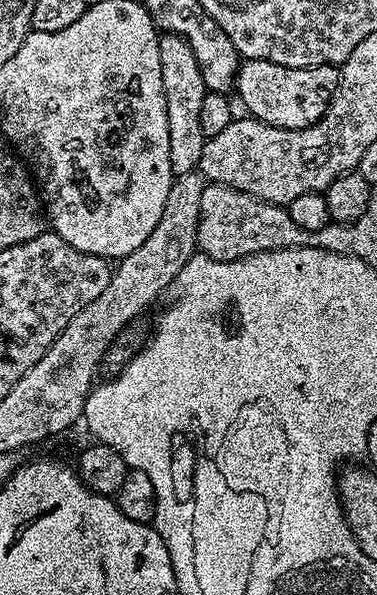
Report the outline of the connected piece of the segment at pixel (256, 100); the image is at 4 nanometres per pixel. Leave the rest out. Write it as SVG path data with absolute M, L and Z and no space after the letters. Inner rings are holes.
M250 58L240 63L236 72L234 94L245 106L247 113L260 122L277 126L283 130L301 130L319 122L332 103L340 79L335 66L307 66L290 68L274 64L270 60Z

